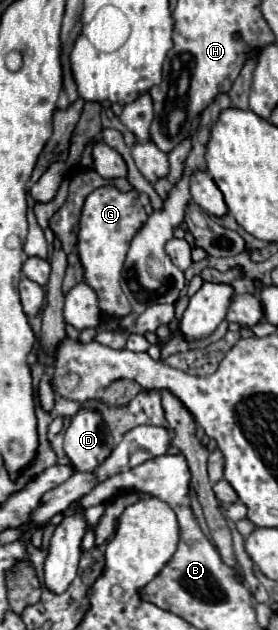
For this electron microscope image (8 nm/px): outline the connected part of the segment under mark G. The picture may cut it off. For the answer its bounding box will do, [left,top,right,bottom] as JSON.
[78,185,148,317]

